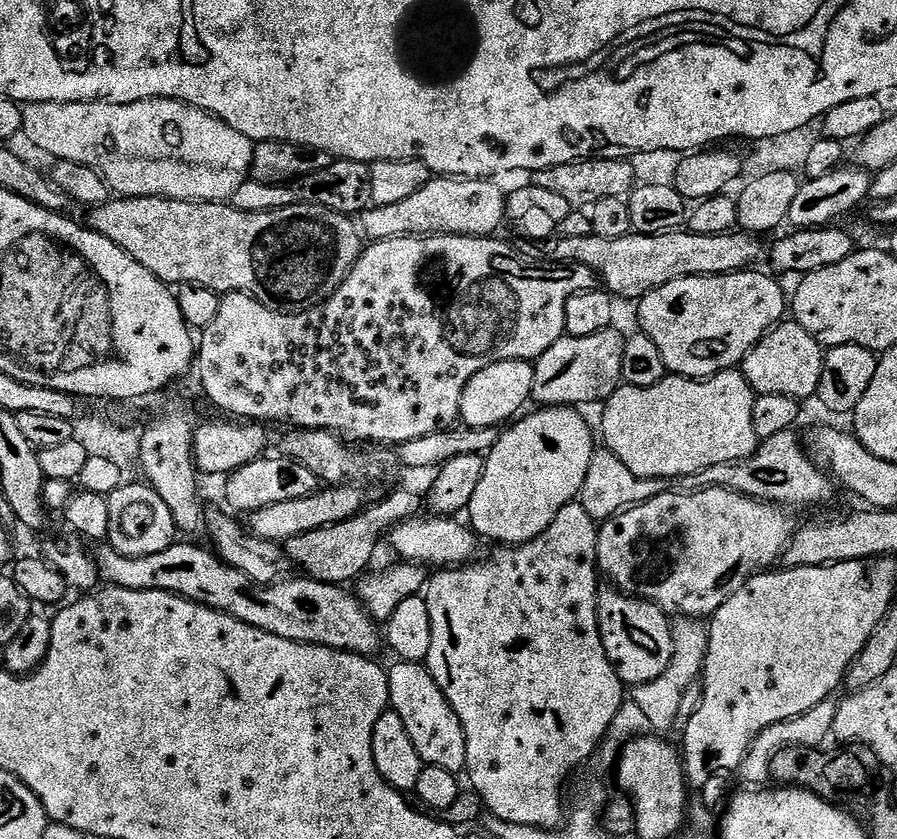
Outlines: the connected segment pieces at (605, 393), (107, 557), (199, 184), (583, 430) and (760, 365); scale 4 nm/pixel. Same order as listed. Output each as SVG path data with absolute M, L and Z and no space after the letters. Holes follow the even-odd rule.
M620 330L590 334L590 338L565 335L539 357L538 386L532 395L535 407L544 410L581 410L596 403L607 405L619 388L625 387L628 340ZM575 408L575 409L572 409Z
M181 542L172 543L161 553L146 557L126 557L106 550L98 556L98 572L103 579L104 576L108 579L109 585L126 590L172 592L175 596L193 600L195 604L230 614L258 630L278 634L278 638L333 648L338 654L352 656L355 660L376 662L381 659L379 656L393 651L389 621L373 618L359 593L347 583L284 578L275 584L259 584L250 578L250 574L234 570L215 551L212 552L196 544Z
M139 100L129 104L110 104L107 102L89 102L87 104L69 104L67 106L32 106L26 112L26 135L36 140L36 144L52 156L53 161L69 160L78 162L82 166L90 166L108 183L113 193L125 196L161 196L167 200L191 200L193 202L228 202L231 201L234 190L242 186L250 178L252 171L252 149L254 142L246 138L246 134L238 134L234 126L226 126L216 116L203 112L201 108L195 108L189 104L183 104L181 100Z
M572 414L545 416L548 416L545 420L521 423L516 432L500 444L492 456L491 468L487 472L484 485L470 505L472 527L476 529L478 538L491 544L493 549L519 550L538 542L538 538L542 538L542 534L550 530L554 518L558 518L563 508L581 495L588 473L588 463L592 461L594 451L593 445L588 445L589 429Z
M789 326L767 344L763 344L746 365L746 375L753 392L757 397L766 400L787 400L793 405L812 404L819 401L824 395L824 383L828 377L828 353L829 349L818 338L811 336L805 328Z

